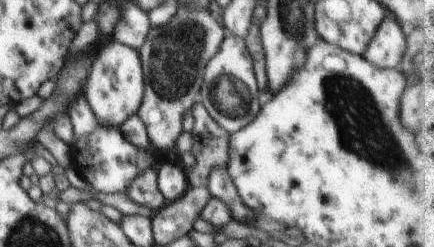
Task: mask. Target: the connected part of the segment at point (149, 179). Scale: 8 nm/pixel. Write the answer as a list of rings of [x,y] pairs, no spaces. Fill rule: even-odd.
[[[151,167],[142,171],[127,188],[127,195],[138,204],[149,208],[153,214],[159,211],[166,200],[157,186],[158,172]]]

